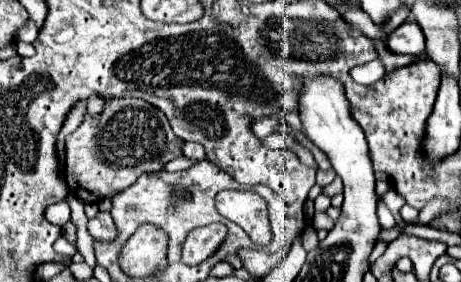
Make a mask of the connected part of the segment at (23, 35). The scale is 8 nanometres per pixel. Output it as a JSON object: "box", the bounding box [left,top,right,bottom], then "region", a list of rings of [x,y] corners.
{"box":[18,20,38,42],"region":[[[28,20],[26,26],[18,32],[18,40],[20,40],[20,42],[34,42],[36,38],[38,38],[38,28],[34,26],[32,20]]]}

